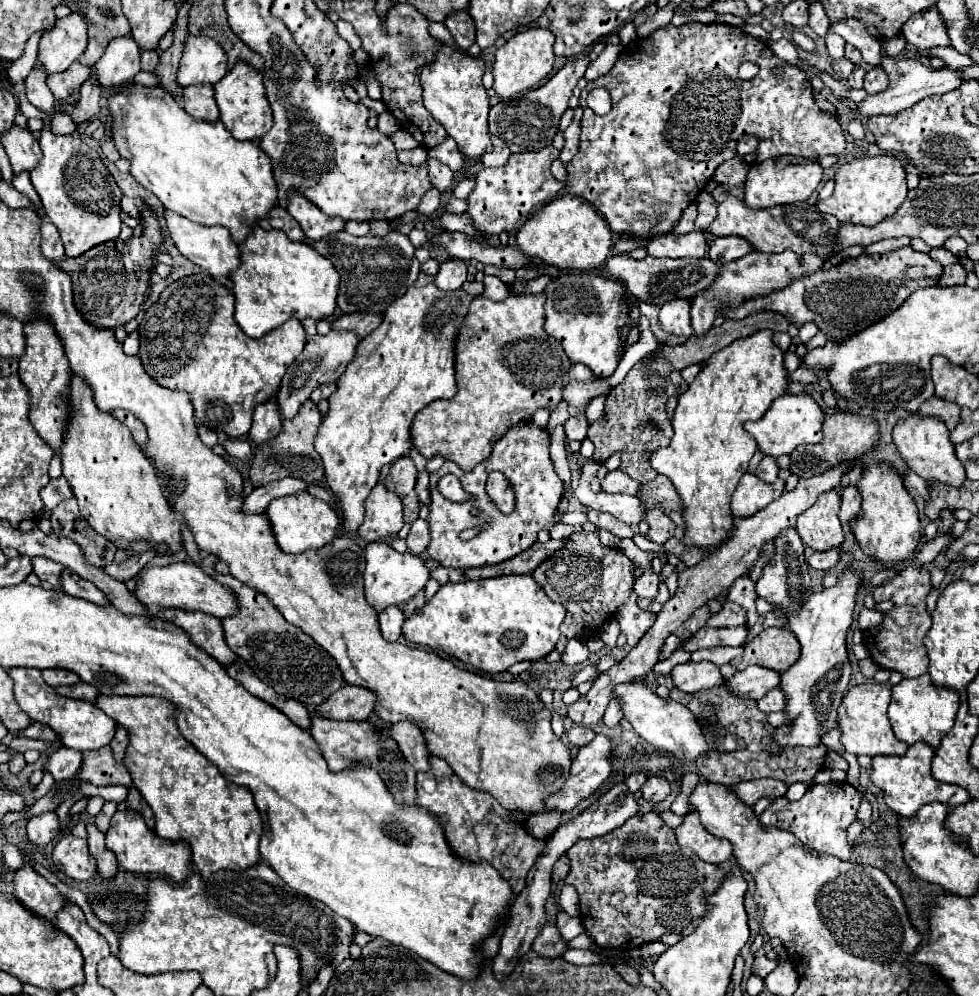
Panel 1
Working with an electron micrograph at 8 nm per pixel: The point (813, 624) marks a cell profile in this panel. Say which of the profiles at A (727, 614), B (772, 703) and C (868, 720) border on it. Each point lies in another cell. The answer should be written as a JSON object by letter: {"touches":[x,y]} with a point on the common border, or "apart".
{"A":"apart","B":{"touches":[785,698]},"C":{"touches":[838,706]}}

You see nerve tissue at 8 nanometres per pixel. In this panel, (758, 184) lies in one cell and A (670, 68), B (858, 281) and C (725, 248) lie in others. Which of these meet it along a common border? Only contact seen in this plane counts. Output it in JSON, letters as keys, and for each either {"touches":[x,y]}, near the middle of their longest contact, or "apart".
{"A":{"touches":[785,154]},"B":"apart","C":"apart"}

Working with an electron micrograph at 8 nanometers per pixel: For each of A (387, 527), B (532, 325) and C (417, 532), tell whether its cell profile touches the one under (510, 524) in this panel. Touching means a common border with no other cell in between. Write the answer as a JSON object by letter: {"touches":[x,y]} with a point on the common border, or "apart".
{"A":"apart","B":{"touches":[484,458]},"C":{"touches":[429,535]}}

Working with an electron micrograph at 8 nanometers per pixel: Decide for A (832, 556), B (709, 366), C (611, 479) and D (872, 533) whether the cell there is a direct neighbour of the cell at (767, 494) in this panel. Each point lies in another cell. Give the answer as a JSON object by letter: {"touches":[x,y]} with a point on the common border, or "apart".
{"A":"apart","B":{"touches":[731,497]},"C":"apart","D":"apart"}

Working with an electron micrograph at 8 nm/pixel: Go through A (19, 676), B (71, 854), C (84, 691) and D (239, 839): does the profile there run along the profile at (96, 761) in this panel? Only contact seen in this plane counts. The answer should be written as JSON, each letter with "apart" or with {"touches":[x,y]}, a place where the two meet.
{"A":{"touches":[96,748]},"B":"apart","C":"apart","D":{"touches":[128,771]}}

